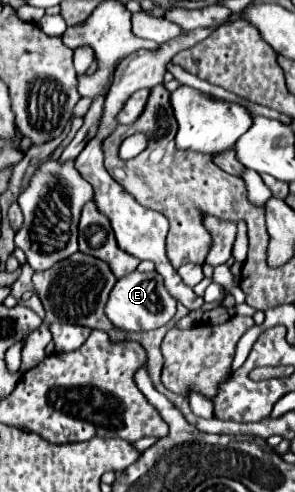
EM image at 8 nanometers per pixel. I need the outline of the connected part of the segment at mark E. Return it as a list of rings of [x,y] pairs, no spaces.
[[[134,271],[122,279],[118,279],[116,287],[110,293],[106,303],[106,317],[122,331],[150,331],[166,325],[176,313],[176,301],[168,295],[164,281],[158,273],[140,273]]]

